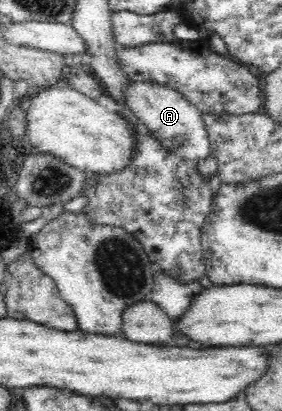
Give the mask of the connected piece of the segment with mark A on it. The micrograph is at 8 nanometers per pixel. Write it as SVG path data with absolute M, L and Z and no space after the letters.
M129 79L127 89L123 89L123 92L130 110L156 137L164 151L177 155L181 160L189 160L193 164L211 155L211 143L201 112L189 103L182 93L160 83L143 83L132 79Z

